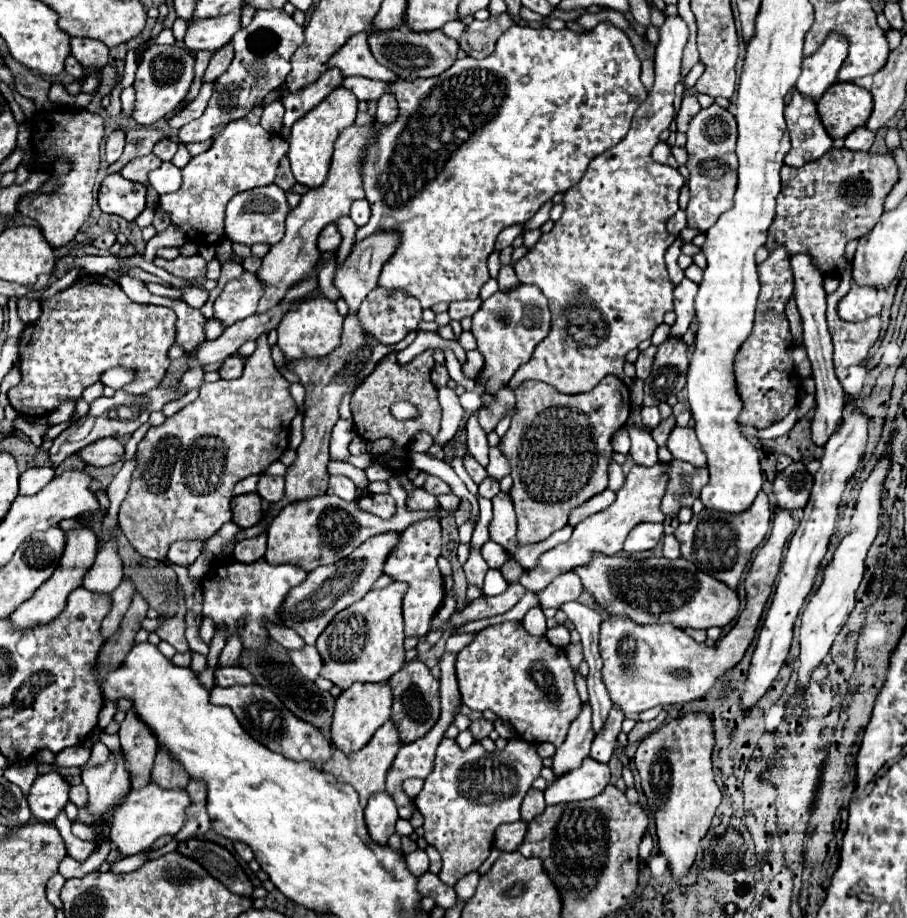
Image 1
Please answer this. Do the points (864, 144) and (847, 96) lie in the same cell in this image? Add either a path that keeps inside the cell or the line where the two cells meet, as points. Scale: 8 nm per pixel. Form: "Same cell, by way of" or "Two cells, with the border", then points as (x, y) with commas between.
Two cells, with the border (845, 139), (847, 138), (847, 136), (849, 136), (849, 134), (851, 134), (851, 132), (855, 131), (855, 128), (858, 128), (862, 125), (866, 125)

